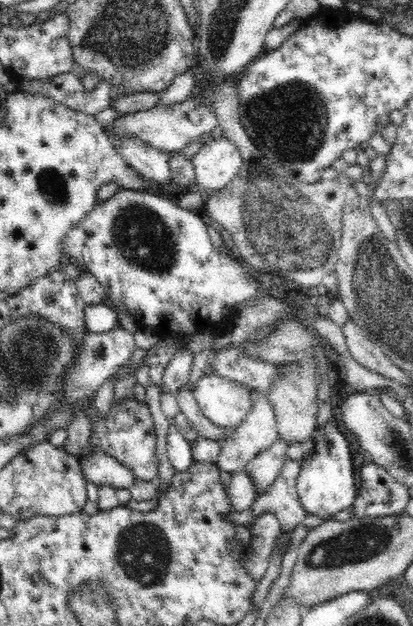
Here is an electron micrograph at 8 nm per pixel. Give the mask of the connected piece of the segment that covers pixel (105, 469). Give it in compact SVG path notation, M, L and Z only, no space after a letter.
M95 450L90 457L81 455L78 459L84 479L94 482L97 486L110 485L114 488L129 489L137 481L130 467L124 467L107 452Z

